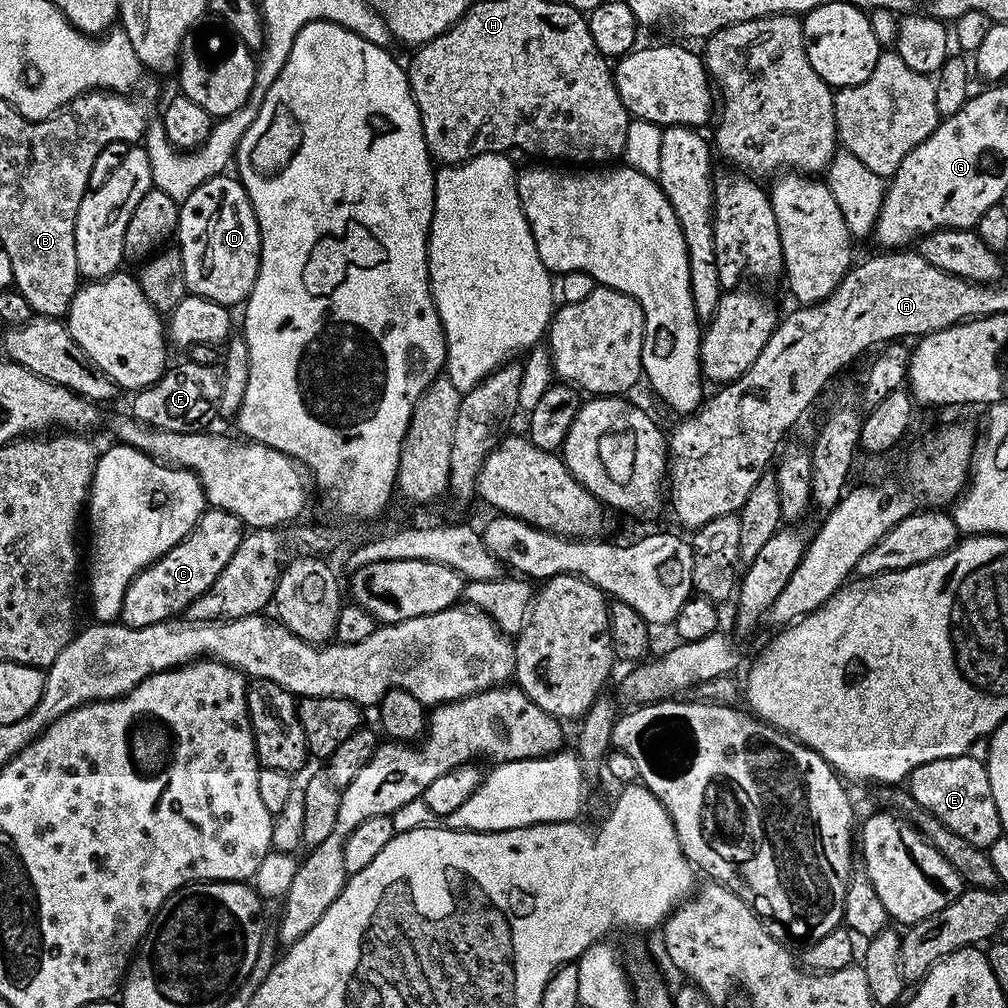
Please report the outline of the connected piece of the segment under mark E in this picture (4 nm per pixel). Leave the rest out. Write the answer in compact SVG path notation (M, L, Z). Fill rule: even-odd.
M972 755L938 758L918 766L907 778L906 791L918 806L934 814L942 826L954 830L954 834L966 838L966 842L986 850L1002 835L1000 815L994 802L994 790L990 790L987 763Z

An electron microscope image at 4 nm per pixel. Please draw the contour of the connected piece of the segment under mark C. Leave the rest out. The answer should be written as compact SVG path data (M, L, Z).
M212 508L205 511L196 523L192 533L178 546L174 546L161 560L143 568L126 586L122 598L122 610L118 617L119 623L128 628L154 626L179 617L194 598L198 598L226 570L226 562L234 558L234 550L238 550L238 542L244 536L245 525L234 514Z

